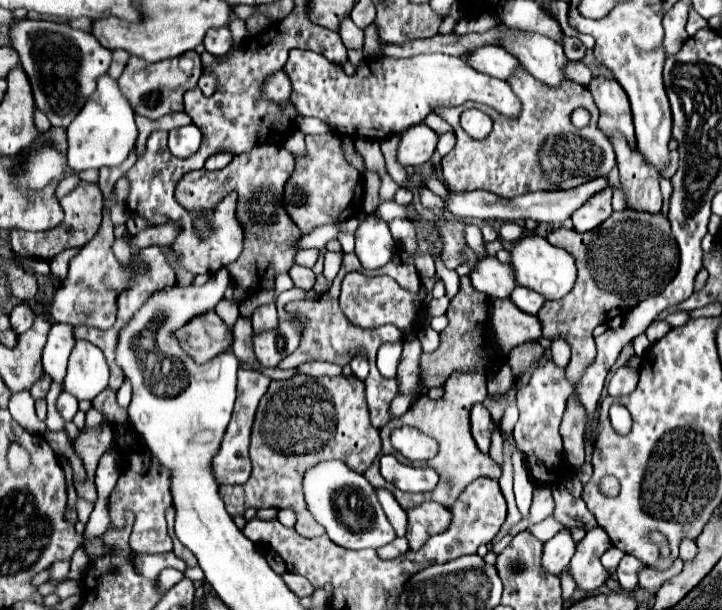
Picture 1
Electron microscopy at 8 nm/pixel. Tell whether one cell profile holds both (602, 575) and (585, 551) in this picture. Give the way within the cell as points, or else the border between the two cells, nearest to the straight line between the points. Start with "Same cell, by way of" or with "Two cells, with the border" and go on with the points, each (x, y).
Same cell, by way of (587, 569)

